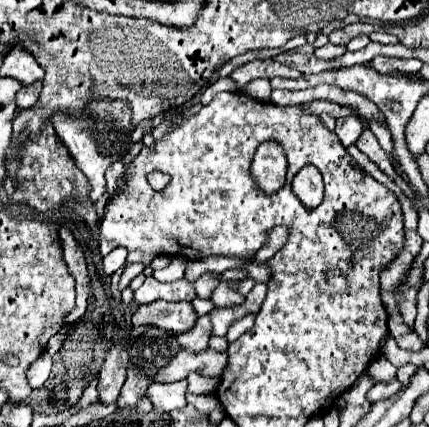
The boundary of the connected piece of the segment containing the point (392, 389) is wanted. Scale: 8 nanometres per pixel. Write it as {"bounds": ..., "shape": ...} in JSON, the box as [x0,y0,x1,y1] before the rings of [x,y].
{"bounds":[367,378,399,402],"shape":[[[393,378],[391,382],[379,382],[369,390],[367,400],[369,402],[377,402],[377,400],[383,400],[383,398],[389,398],[389,396],[393,396],[397,392],[397,388],[399,388],[399,380],[397,378]]]}

